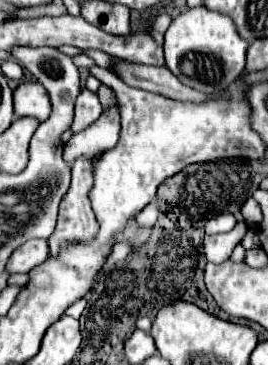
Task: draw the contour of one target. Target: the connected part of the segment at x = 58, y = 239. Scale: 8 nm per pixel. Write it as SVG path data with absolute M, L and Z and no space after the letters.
M81 158L73 164L71 188L61 202L57 228L49 238L49 248L53 254L57 254L57 250L69 242L89 242L89 238L97 234L97 220L93 218L87 198L93 184L91 174L93 166L89 160Z

